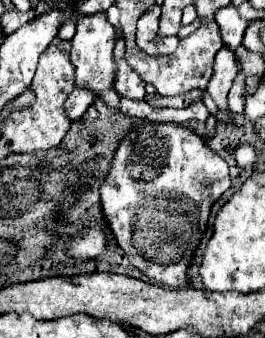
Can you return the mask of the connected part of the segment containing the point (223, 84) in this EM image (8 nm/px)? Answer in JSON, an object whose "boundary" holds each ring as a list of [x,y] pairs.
{"boundary":[[[221,48],[221,52],[215,56],[215,66],[213,66],[213,76],[207,86],[207,94],[215,100],[217,108],[221,112],[229,112],[227,106],[227,92],[233,84],[233,78],[237,76],[233,52],[229,48]]]}

